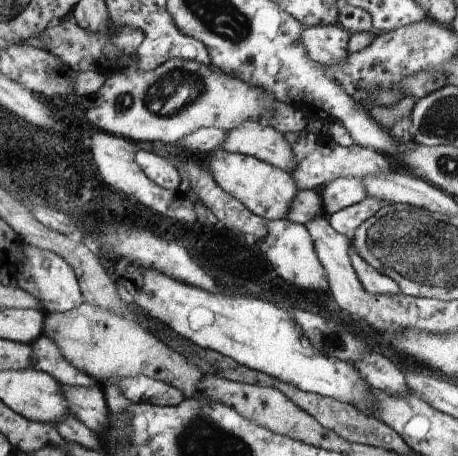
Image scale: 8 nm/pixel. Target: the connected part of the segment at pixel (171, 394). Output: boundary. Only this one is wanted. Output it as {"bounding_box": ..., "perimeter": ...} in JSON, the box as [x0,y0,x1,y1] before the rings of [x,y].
{"bounding_box":[120,375,185,406],"perimeter":[[[143,375],[130,377],[120,387],[133,402],[145,401],[157,406],[175,406],[185,398],[184,393],[175,386]]]}

